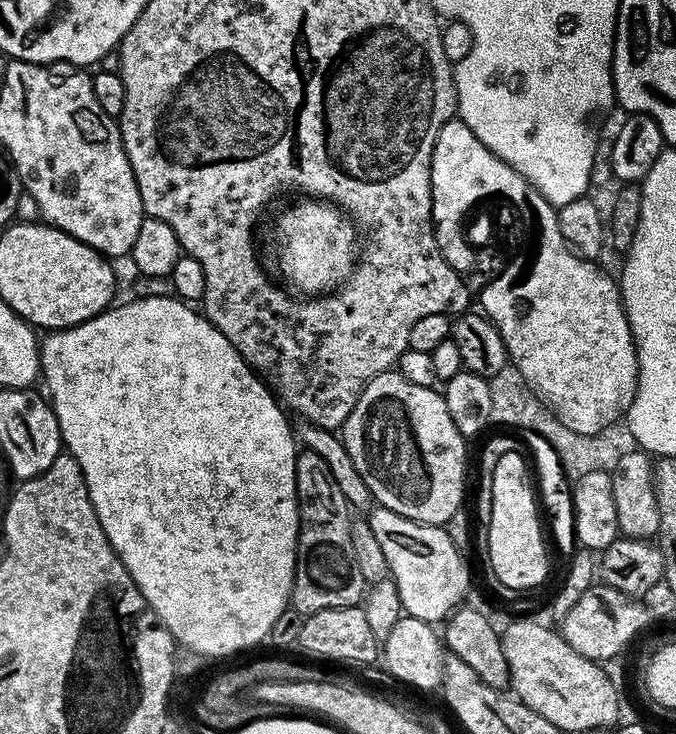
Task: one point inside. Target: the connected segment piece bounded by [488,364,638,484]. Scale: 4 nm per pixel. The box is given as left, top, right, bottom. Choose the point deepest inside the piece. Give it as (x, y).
(514, 403)

